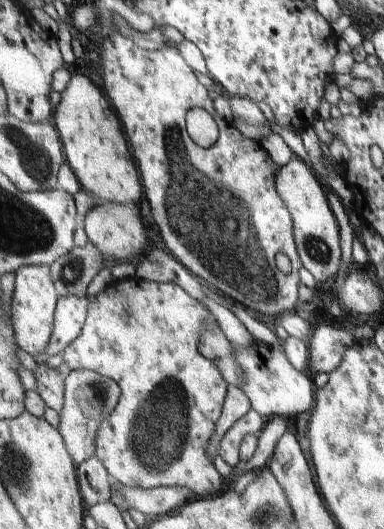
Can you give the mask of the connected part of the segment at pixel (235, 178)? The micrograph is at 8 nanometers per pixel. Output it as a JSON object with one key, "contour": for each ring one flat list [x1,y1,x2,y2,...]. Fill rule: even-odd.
{"contour":[[112,33,104,37,97,49,102,55,100,63,103,67,103,80,106,94,110,102,113,103,113,107,117,109,117,114,121,117,121,122,125,125,126,135,129,135,129,143,130,146,133,147,133,155,137,157,137,165,141,169,144,194,149,202,155,225,159,228,166,247,173,253,174,257,194,275,201,278,204,283,215,286,217,293,224,295,228,299,239,302,256,312,270,315,274,317,275,320,281,317,281,315,294,313,297,301,299,301,299,285,301,285,299,267,301,267,302,262,299,256,299,249,297,249,297,241,295,240,293,215,291,215,289,207,285,205,283,197,281,197,279,191,277,191,277,173,280,170,280,166,275,163,269,151,267,151,265,147,262,147,259,140,254,141,253,139,249,139,249,137,245,137,239,129,235,129,231,123,227,123,223,117,219,117,217,111,215,111,213,99,209,97,209,89,197,79,196,73,187,64,187,61,185,61,184,56,181,55,177,47,163,46,159,50,149,51,149,49,143,49,143,47,135,45,135,43,127,37],[195,107,209,111,209,113,215,117,217,125,219,125,220,137,213,147,200,147,193,141,188,133,186,115],[281,252,284,252,292,263,292,268,289,273,283,273,283,271,279,271,279,267,277,267,277,253]]}

